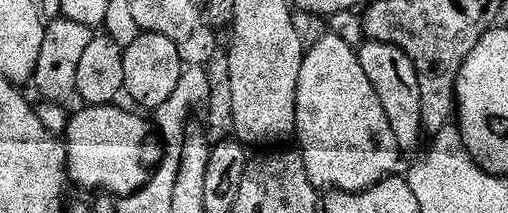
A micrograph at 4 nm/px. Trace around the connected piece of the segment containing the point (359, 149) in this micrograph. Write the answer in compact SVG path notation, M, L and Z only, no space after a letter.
M325 34L314 45L305 49L300 66L300 82L296 90L296 129L297 147L304 158L304 166L308 170L308 178L314 183L314 187L319 190L337 190L339 192L366 192L372 186L382 183L399 171L398 156L400 149L396 142L396 134L392 134L392 126L388 126L388 114L384 114L384 106L380 106L380 98L376 98L376 90L372 90L372 82L368 82L368 74L364 74L364 66L360 66L358 53L352 45L344 42L344 38L333 34Z

